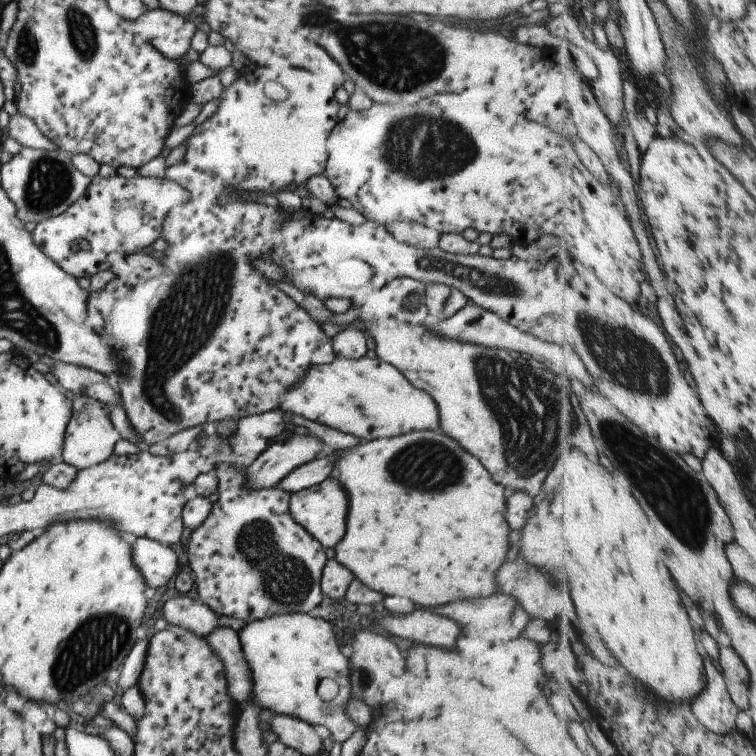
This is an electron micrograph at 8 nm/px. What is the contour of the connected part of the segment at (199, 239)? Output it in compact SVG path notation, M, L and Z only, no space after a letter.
M203 198L192 200L188 204L182 204L182 206L176 206L168 212L163 222L162 232L160 232L160 237L166 240L168 244L164 251L164 258L159 260L165 269L160 280L142 280L140 278L140 282L134 283L134 288L128 290L128 286L118 286L118 282L122 282L122 280L116 278L116 282L106 284L102 290L96 292L96 290L90 289L88 292L86 318L80 324L86 328L92 328L96 334L106 338L114 346L116 356L120 360L124 360L126 364L130 360L130 364L132 364L130 376L126 376L118 382L120 384L120 396L122 396L122 406L126 410L128 422L130 422L132 430L138 432L140 440L144 440L143 444L146 444L146 448L156 444L157 441L165 443L168 437L176 434L176 432L204 424L204 422L218 422L218 420L220 422L220 420L242 418L258 414L258 412L268 412L281 408L284 404L284 394L306 376L306 370L310 370L310 366L330 364L337 357L332 348L332 339L324 332L323 328L290 296L272 285L270 280L261 275L252 264L256 258L272 262L272 254L276 254L276 244L278 244L275 234L278 232L278 228L282 226L285 216L286 213L279 207L267 205L263 201L253 198L231 204L224 202L224 199Z

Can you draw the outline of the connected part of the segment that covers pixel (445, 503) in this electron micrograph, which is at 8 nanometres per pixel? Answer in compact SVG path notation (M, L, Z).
M440 428L432 432L410 432L402 436L370 440L360 442L355 447L344 450L336 450L334 468L338 470L336 480L348 494L348 516L346 516L346 532L344 538L335 546L335 559L352 572L356 579L363 582L368 588L378 590L382 594L396 594L412 600L416 606L422 608L434 608L452 600L462 598L478 598L478 596L490 596L496 592L494 576L496 570L502 566L506 552L508 552L508 526L504 520L506 510L506 498L504 498L504 486L496 484L486 468L470 456L462 446L456 444L456 440L446 436Z

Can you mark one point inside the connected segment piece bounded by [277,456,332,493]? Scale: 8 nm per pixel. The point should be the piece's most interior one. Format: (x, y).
(314, 472)

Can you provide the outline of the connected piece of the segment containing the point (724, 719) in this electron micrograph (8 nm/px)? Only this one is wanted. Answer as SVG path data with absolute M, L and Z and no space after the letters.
M708 660L708 688L692 701L692 708L700 721L716 734L732 734L736 730L736 704L726 688L720 668Z

